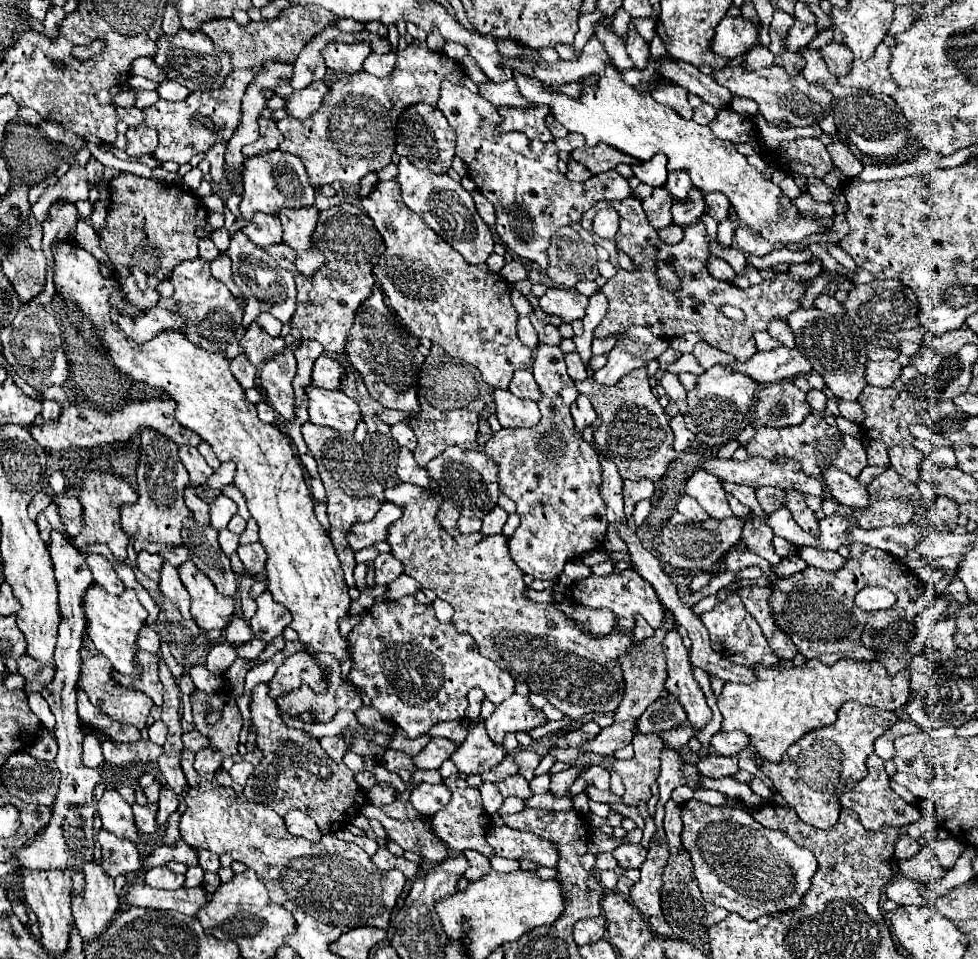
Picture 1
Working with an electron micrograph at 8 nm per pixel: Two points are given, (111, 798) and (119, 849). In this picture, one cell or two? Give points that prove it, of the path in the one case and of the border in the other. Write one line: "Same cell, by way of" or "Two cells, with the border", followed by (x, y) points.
Two cells, with the border (103, 828), (107, 832), (113, 833), (116, 837), (132, 841), (132, 843), (142, 848)

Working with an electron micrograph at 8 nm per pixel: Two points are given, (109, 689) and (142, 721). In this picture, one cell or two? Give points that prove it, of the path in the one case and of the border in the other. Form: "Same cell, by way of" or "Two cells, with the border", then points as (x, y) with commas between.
Same cell, by way of (122, 707)

